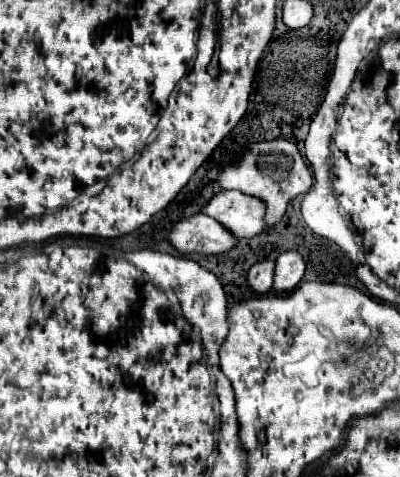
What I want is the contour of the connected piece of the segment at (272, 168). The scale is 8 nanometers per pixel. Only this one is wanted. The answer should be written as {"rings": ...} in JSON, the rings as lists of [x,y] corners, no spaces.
{"rings":[[[277,139],[277,141],[263,141],[251,145],[251,149],[245,153],[241,159],[239,167],[237,163],[231,163],[225,167],[221,175],[221,187],[223,189],[239,189],[247,195],[255,195],[267,203],[267,217],[265,223],[267,227],[273,227],[275,223],[281,221],[289,201],[297,197],[299,193],[307,193],[311,189],[313,177],[303,161],[299,149],[287,141],[287,139]]]}

